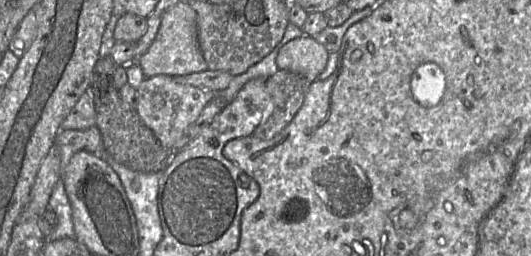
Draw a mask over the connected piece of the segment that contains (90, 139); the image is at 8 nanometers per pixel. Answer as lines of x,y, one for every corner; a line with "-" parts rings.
96,126
86,130
60,129
54,144
60,153
60,174
63,174
71,157
78,151
88,151
99,158
103,157
103,153
107,153
101,133

